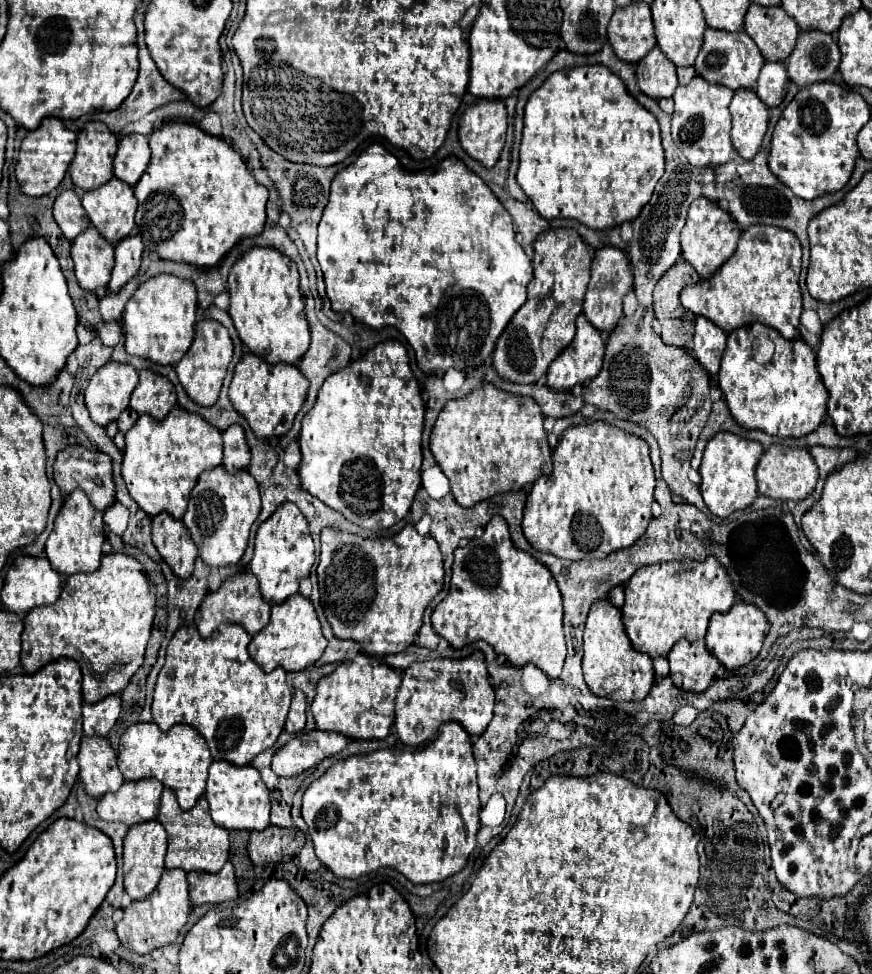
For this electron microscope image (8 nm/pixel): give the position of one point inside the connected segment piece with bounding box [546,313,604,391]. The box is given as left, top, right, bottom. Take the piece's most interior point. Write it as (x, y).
(581, 361)

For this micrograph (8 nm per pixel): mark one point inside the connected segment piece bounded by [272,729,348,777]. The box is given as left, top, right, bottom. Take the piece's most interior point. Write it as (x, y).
(301, 753)

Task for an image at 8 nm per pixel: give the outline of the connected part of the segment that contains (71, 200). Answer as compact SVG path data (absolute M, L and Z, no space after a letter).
M74 189L70 191L62 191L56 201L54 201L54 219L58 223L58 227L62 229L62 233L66 235L66 239L74 239L76 235L80 235L88 225L88 215L80 203L80 197Z

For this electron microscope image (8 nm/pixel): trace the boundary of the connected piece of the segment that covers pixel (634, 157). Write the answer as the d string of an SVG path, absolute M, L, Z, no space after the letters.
M594 65L586 69L574 67L574 69L556 71L542 83L542 87L538 87L530 95L526 103L526 111L524 111L524 137L520 143L520 167L516 173L516 181L522 187L522 191L528 195L528 199L534 203L536 211L544 215L544 219L576 219L590 229L608 229L608 227L622 225L624 221L632 221L640 215L642 207L650 201L662 173L664 173L664 149L660 143L660 127L658 127L656 117L626 91L626 85L622 83L622 79L610 73L608 67Z

